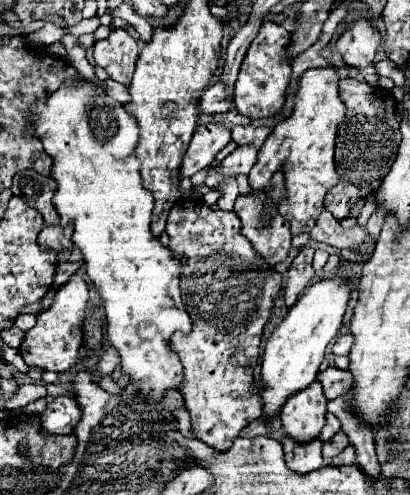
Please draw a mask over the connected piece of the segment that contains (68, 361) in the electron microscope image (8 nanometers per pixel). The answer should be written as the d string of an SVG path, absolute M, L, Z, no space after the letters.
M73 275L65 285L61 285L55 291L55 299L53 299L51 307L37 315L35 327L31 327L25 333L25 339L19 347L19 353L23 355L23 361L29 367L63 373L79 363L81 347L83 347L81 325L87 315L87 301L89 301L89 289L87 289L87 283L79 275Z

